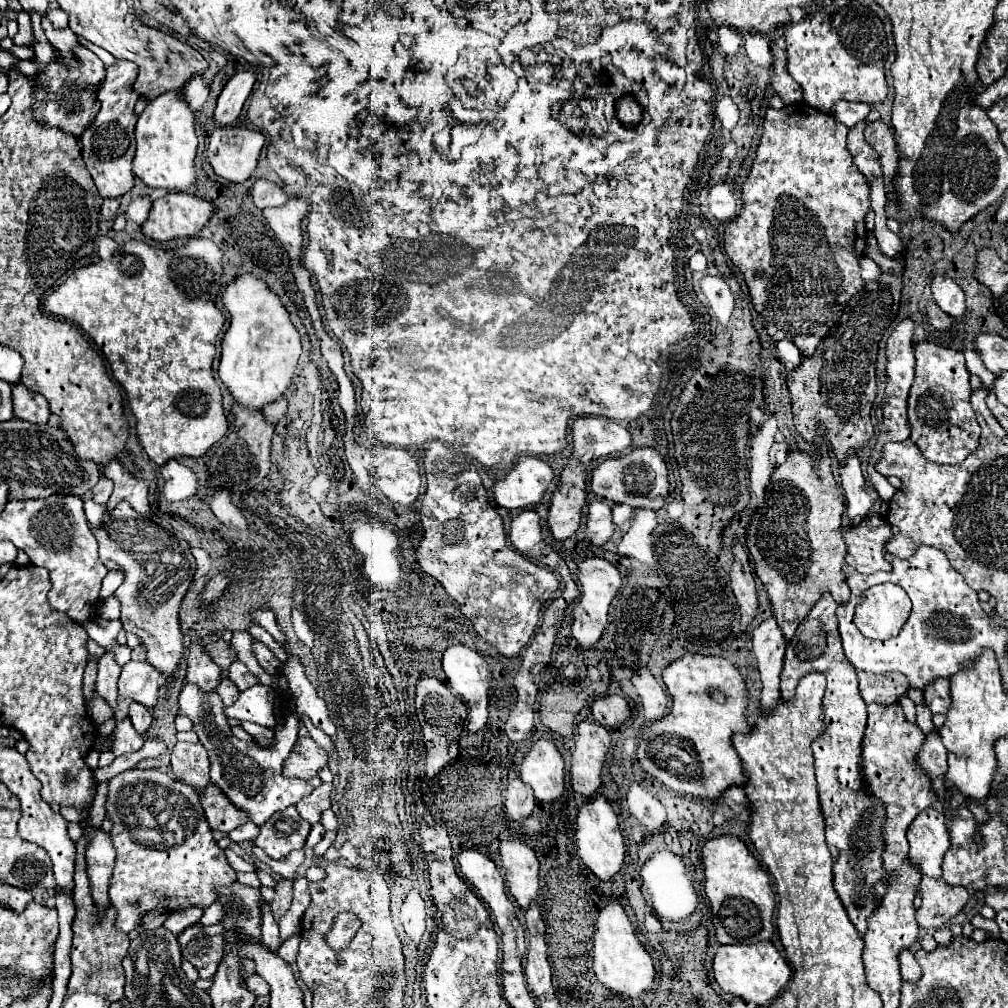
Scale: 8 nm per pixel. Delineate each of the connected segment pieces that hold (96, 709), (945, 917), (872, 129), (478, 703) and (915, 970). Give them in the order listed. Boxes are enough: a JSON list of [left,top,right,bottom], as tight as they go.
[[90,690,114,724],[916,878,968,928],[864,120,898,198],[442,646,492,732],[900,950,922,982]]

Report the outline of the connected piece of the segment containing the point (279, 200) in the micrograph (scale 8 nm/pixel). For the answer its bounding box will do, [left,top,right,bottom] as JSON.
[252,180,288,210]

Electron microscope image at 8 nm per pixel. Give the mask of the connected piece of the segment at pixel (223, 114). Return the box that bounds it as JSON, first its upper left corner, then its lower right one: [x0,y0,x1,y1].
[214,72,254,126]

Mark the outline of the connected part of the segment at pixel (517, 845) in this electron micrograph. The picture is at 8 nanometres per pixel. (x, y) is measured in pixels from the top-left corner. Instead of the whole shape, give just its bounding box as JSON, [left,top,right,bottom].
[500,840,540,908]

